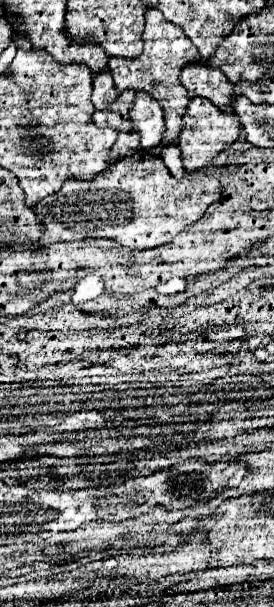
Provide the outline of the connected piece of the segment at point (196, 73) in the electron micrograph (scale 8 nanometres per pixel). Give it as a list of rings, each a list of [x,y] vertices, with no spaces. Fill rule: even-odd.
[[[189,64],[181,72],[181,84],[191,96],[201,96],[211,100],[225,112],[233,112],[231,102],[235,96],[235,84],[231,84],[219,68],[209,68],[205,64]]]

